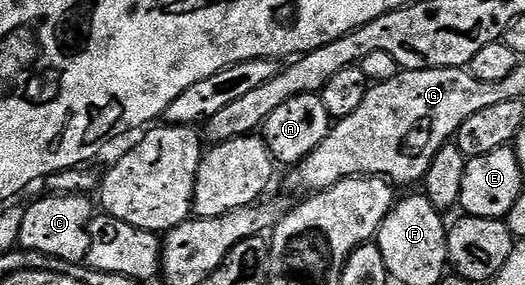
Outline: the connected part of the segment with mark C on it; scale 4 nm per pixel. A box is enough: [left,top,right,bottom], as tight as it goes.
[18,193,95,265]

